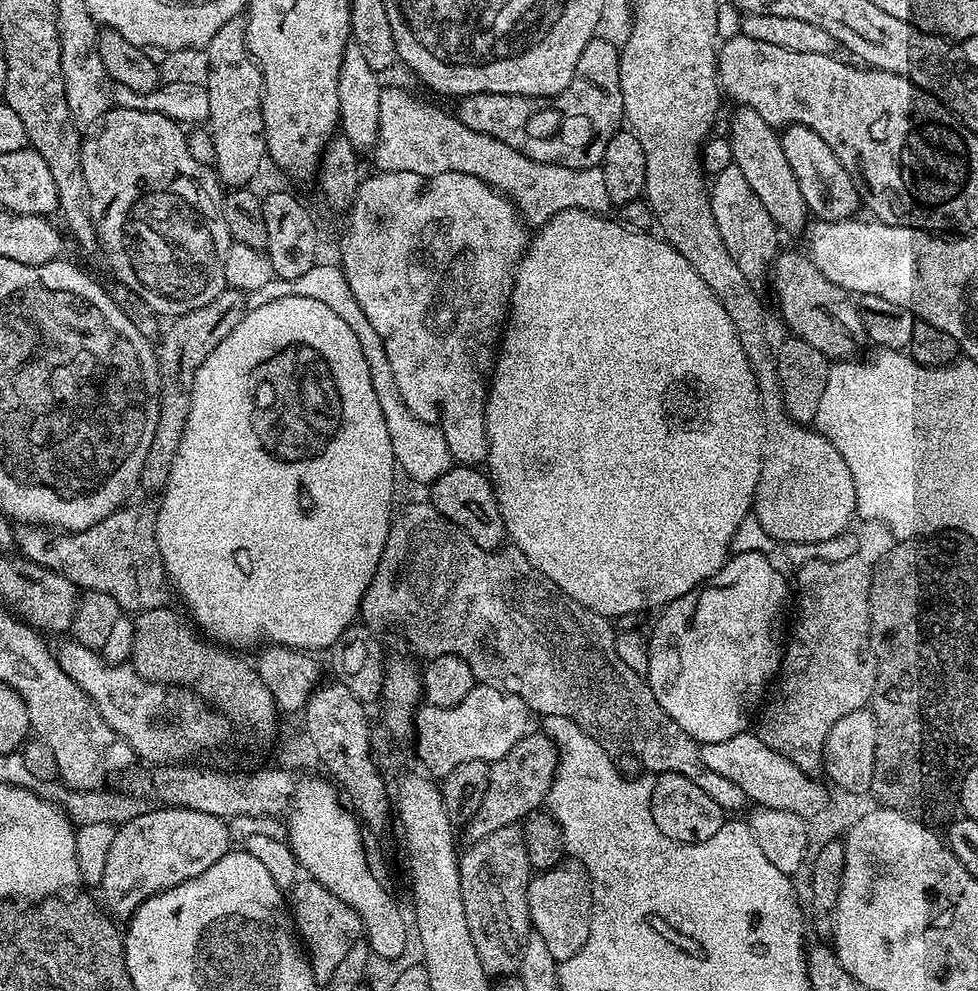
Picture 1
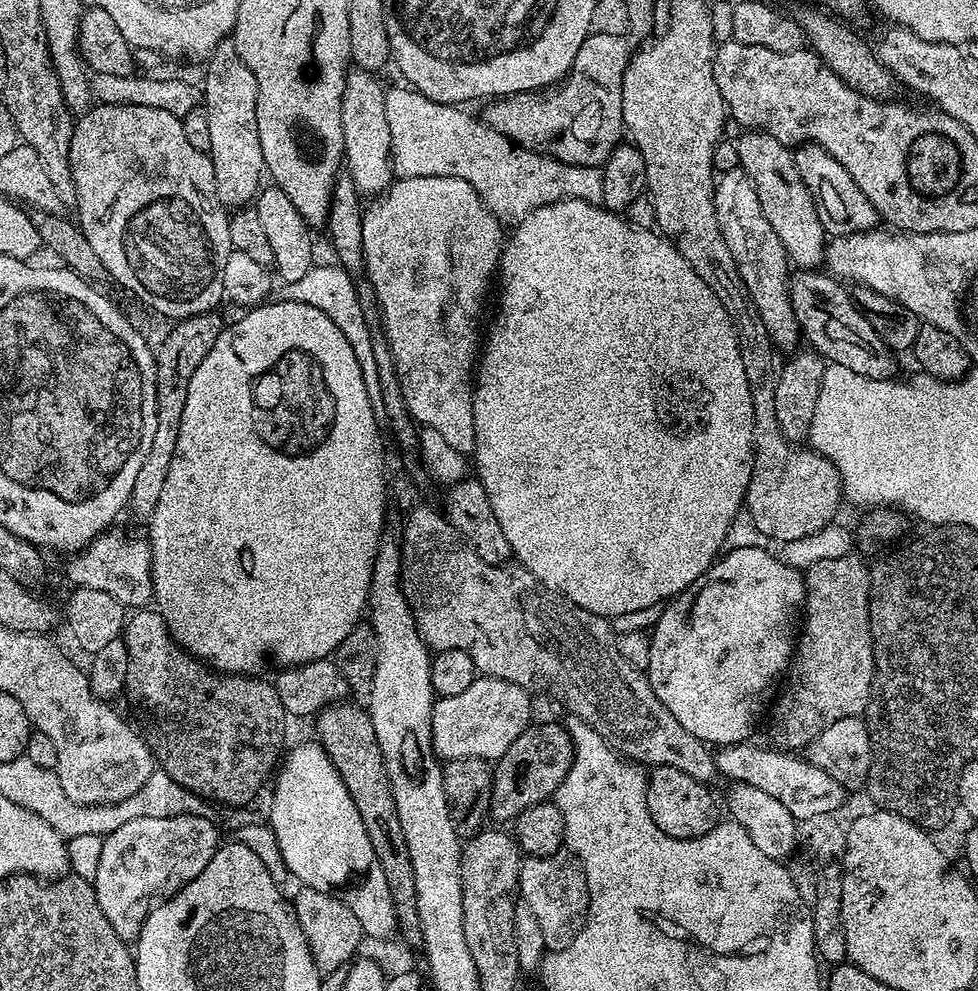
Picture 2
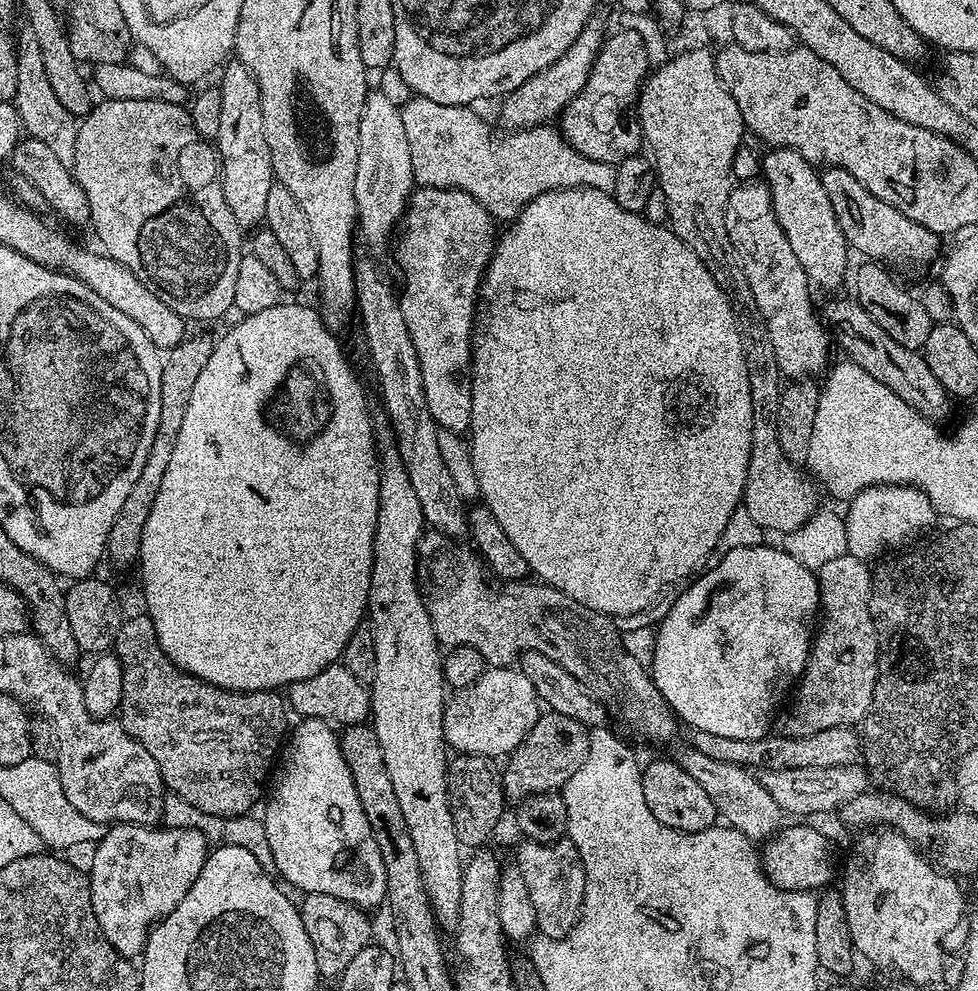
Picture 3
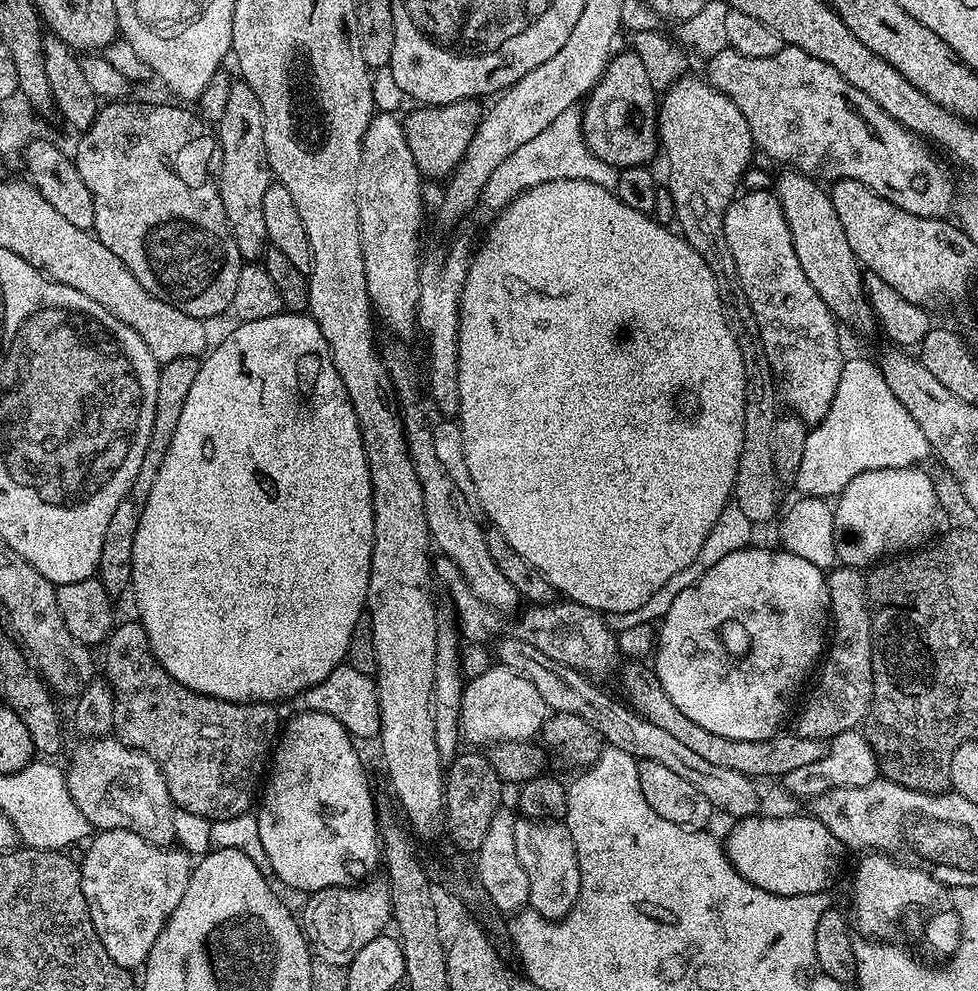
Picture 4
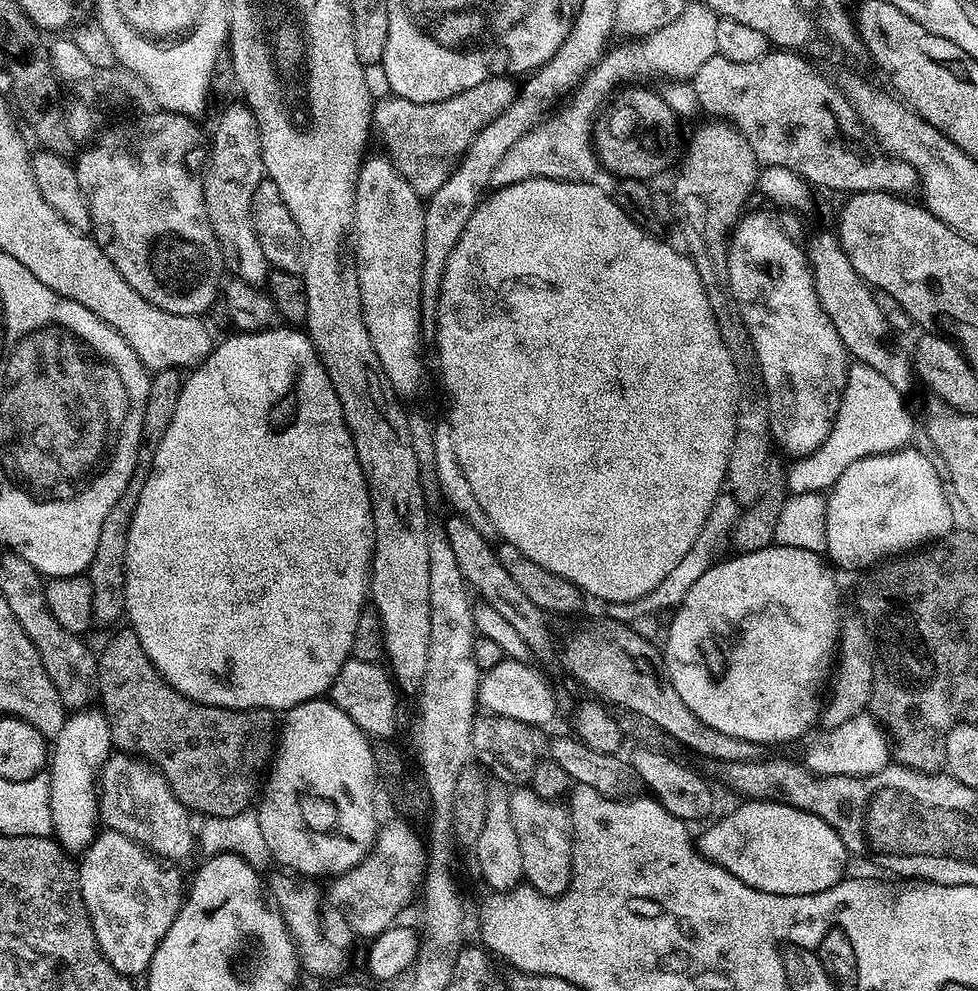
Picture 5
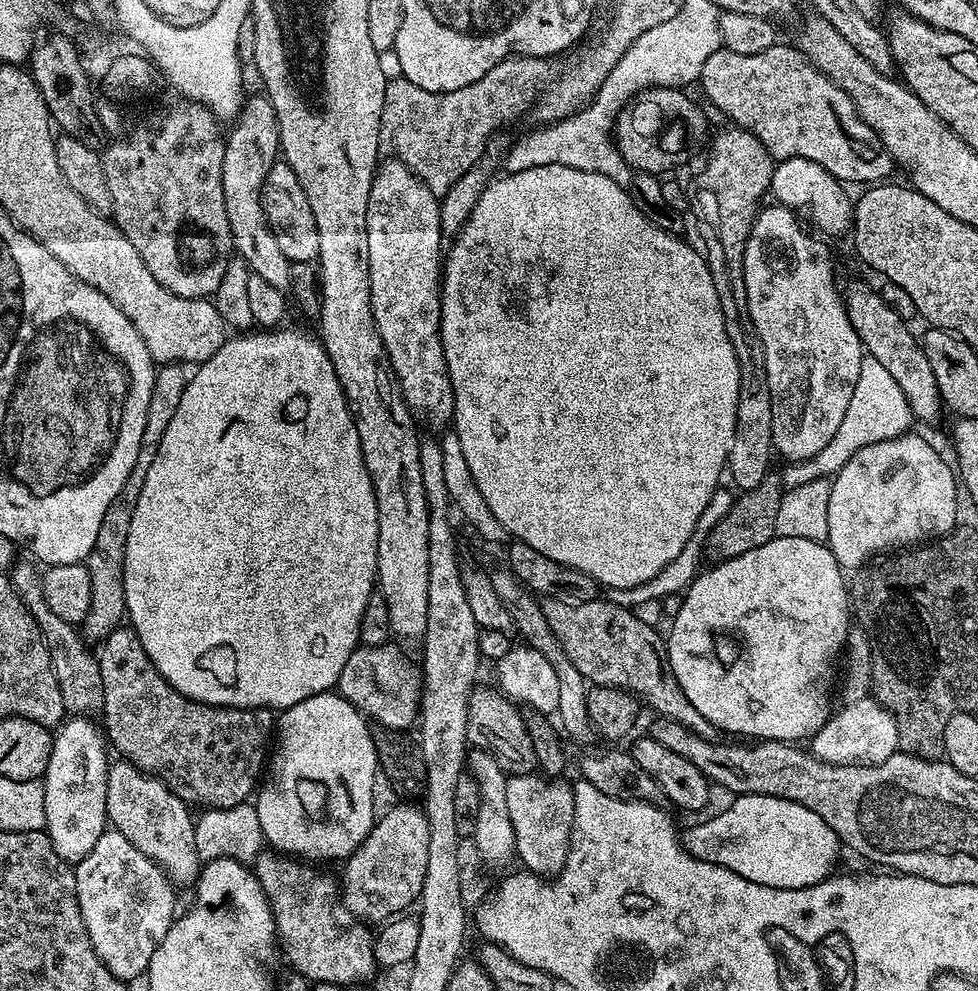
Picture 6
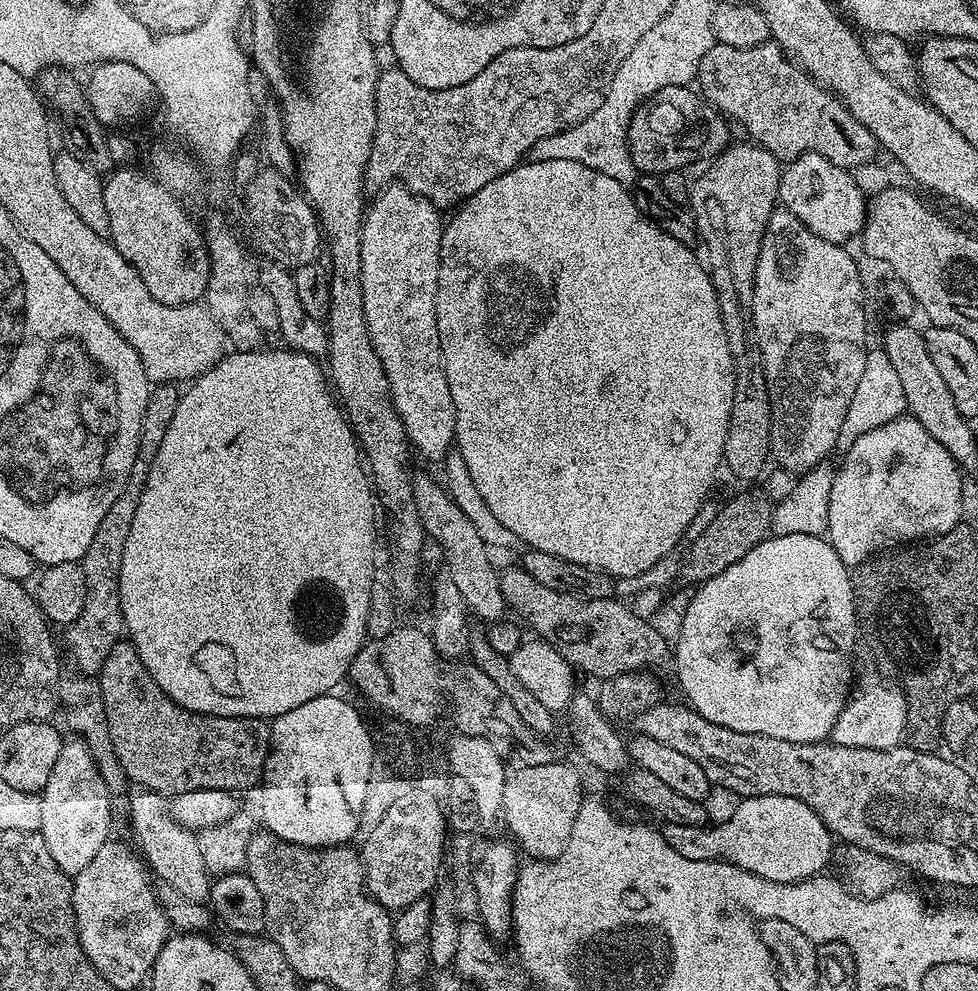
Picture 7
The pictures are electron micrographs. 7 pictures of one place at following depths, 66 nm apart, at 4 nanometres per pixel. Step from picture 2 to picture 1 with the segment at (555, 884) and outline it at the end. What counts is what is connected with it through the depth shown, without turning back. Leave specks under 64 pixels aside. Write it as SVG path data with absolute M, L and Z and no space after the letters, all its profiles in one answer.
M564 858L550 869L537 871L528 882L528 919L558 962L574 958L586 946L592 921L592 882L586 866Z

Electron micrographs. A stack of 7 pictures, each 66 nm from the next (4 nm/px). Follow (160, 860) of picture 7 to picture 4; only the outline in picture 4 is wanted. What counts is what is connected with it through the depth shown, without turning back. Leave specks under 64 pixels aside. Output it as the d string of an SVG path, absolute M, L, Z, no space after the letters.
M88 738L72 752L72 757L66 763L66 779L68 793L86 814L92 823L93 829L107 830L110 828L125 828L151 844L171 845L176 840L174 830L174 814L178 810L170 798L170 790L166 790L166 778L162 778L162 770L154 758L150 758L142 750L126 746L121 740L115 738Z

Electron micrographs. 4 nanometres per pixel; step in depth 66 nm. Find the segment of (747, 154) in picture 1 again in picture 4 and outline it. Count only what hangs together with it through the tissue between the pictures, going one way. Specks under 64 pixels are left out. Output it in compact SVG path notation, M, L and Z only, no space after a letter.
M784 170L780 177L775 177L774 191L782 208L784 221L790 230L790 238L794 242L794 254L798 254L798 266L802 266L802 274L814 286L816 293L826 302L826 306L841 325L849 324L860 332L868 332L874 328L874 317L868 300L864 297L864 281L862 268L856 255L850 250L850 242L846 242L846 230L842 230L842 218L838 218L838 210L834 210L832 197L827 191L819 188L817 181L804 175L799 170Z

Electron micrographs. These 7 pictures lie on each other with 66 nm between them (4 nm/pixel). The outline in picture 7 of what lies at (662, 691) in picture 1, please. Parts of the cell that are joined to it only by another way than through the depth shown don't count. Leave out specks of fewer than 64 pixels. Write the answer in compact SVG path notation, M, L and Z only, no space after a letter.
M769 535L768 539L754 546L754 550L746 554L746 558L734 562L728 570L723 570L716 578L710 578L694 594L692 612L686 614L684 635L679 639L674 655L676 668L680 671L680 688L685 696L683 699L711 724L721 724L730 730L782 738L786 742L799 744L819 744L827 741L832 735L832 727L838 722L845 704L850 700L850 690L846 686L846 653L852 645L852 606L855 602L856 595L850 591L849 565L844 564L842 558L838 558L838 554L824 536Z

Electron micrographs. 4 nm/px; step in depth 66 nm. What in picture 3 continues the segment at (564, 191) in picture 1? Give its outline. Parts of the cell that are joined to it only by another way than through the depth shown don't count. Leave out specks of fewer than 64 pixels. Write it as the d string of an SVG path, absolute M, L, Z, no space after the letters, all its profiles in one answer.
M413 95L408 99L412 100L408 100L405 104L402 104L400 108L400 117L402 118L402 130L406 132L406 142L410 150L413 181L422 188L463 188L464 191L472 195L472 197L490 213L493 221L500 222L500 220L504 220L503 222L511 222L515 220L516 215L518 215L530 201L534 198L538 198L538 194L546 194L547 192L562 190L563 188L593 188L594 190L602 190L606 193L611 193L612 191L614 178L616 177L615 167L606 162L594 162L594 158L586 158L582 154L578 154L578 150L574 150L570 147L568 141L564 139L563 135L561 135L555 127L541 126L539 128L529 128L527 130L512 130L504 134L508 136L499 136L498 133L492 132L491 126L475 112L477 110L475 107L465 106L463 104L439 104L438 102L430 102L430 98L422 98L418 95Z

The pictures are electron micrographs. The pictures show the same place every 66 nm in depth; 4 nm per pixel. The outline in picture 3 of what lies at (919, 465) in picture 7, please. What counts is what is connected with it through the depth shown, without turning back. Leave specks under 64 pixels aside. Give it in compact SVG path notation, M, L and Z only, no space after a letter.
M875 484L873 488L863 488L857 496L847 501L846 508L848 513L844 512L842 517L847 555L865 562L875 561L885 545L904 540L917 529L924 528L931 516L928 502L907 484Z

